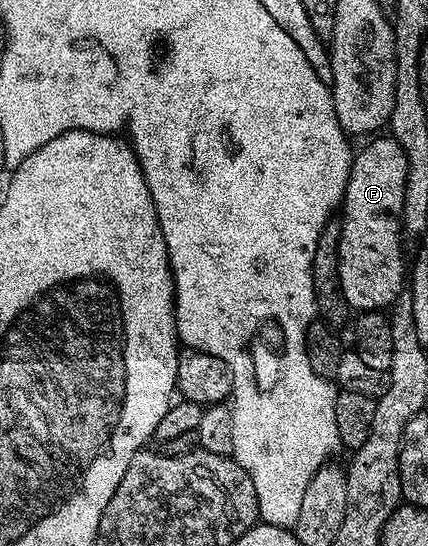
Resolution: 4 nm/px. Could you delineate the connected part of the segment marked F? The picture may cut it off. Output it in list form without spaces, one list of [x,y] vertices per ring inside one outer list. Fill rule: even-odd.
[[[378,135],[367,140],[362,150],[353,154],[350,175],[346,179],[346,196],[340,206],[340,283],[354,311],[386,311],[403,292],[406,281],[406,257],[402,254],[404,230],[402,227],[402,200],[408,179],[408,159],[404,147],[389,135]]]

